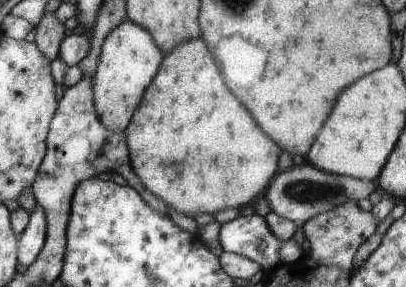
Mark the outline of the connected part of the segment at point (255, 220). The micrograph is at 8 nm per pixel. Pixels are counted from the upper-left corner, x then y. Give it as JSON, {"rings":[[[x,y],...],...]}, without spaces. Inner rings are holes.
{"rings":[[[256,214],[235,217],[220,225],[218,239],[224,252],[245,257],[263,270],[279,265],[277,251],[282,242],[273,237],[264,217]]]}

